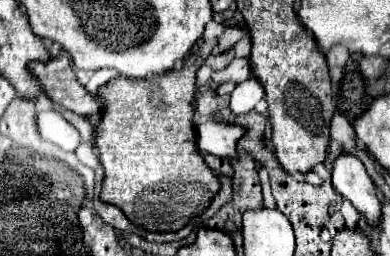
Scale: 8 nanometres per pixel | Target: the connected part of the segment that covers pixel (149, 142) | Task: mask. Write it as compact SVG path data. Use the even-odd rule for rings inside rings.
M198 48L192 52L180 68L150 78L114 78L98 90L102 104L102 120L94 128L94 144L98 148L100 162L104 166L104 184L100 192L102 202L110 202L126 214L126 218L148 232L176 232L184 228L192 218L200 216L210 200L216 196L220 182L216 174L206 166L198 148L194 148L194 94L196 94L196 70L206 60L208 50Z

